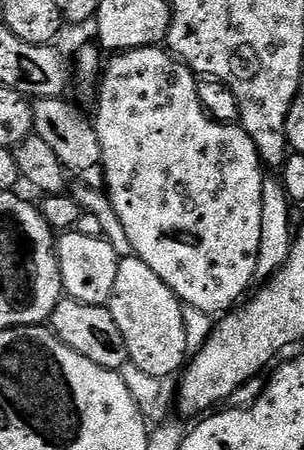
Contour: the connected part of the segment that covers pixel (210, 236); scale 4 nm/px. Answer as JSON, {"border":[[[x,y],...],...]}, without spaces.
{"border":[[[162,46],[123,51],[112,54],[108,59],[111,60],[108,63],[106,60],[101,71],[101,82],[98,84],[99,108],[93,114],[93,122],[97,141],[101,141],[105,190],[111,198],[113,209],[117,209],[117,217],[121,217],[121,225],[125,225],[134,258],[145,261],[145,265],[149,265],[149,269],[153,269],[153,273],[157,273],[157,277],[161,277],[161,281],[165,281],[165,285],[173,289],[180,303],[193,309],[201,309],[212,317],[222,316],[230,312],[252,290],[251,283],[256,282],[257,249],[261,249],[261,189],[265,178],[265,164],[259,158],[257,145],[253,145],[253,137],[249,137],[249,133],[245,133],[241,125],[218,123],[208,115],[201,105],[195,72],[180,63]]]}

